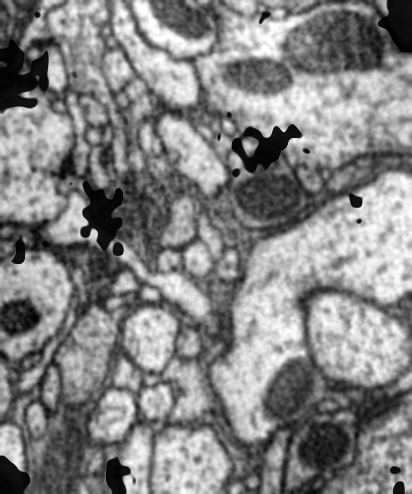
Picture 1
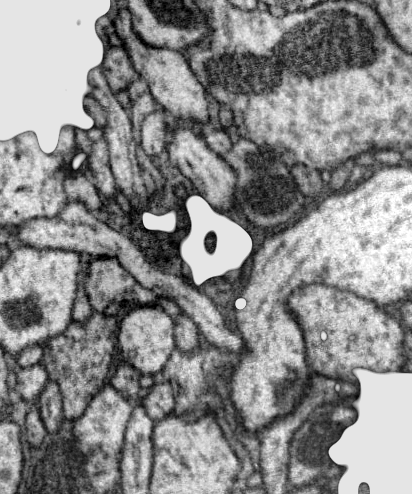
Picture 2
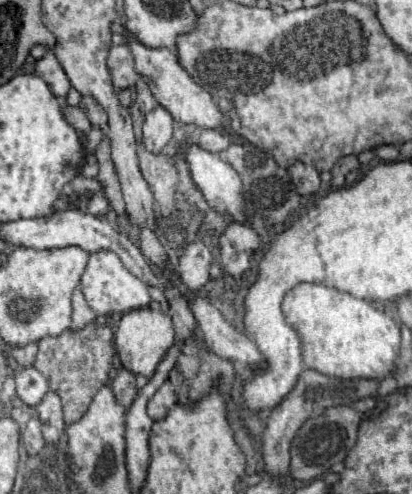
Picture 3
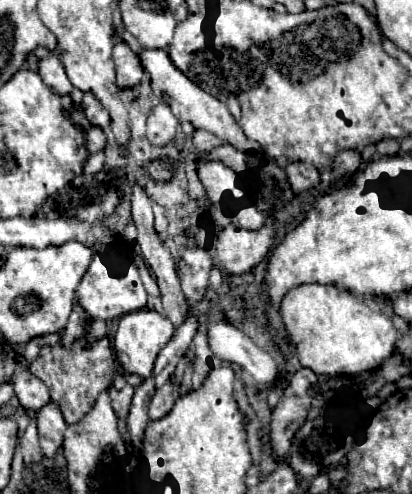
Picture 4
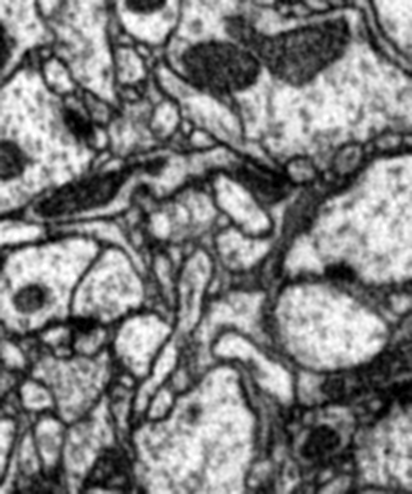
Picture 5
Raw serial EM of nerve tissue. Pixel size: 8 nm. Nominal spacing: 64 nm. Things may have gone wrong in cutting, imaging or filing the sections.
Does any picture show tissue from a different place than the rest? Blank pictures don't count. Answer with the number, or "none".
none

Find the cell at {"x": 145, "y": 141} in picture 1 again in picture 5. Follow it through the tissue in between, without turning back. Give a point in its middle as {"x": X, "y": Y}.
{"x": 165, "y": 123}

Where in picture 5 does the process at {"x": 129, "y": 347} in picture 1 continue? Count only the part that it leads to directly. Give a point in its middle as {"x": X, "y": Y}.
{"x": 140, "y": 336}

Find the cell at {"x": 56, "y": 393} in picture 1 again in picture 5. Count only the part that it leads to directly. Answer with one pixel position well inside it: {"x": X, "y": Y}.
{"x": 49, "y": 431}

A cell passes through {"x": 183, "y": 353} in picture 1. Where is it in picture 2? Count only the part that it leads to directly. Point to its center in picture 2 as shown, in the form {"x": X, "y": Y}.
{"x": 187, "y": 336}

